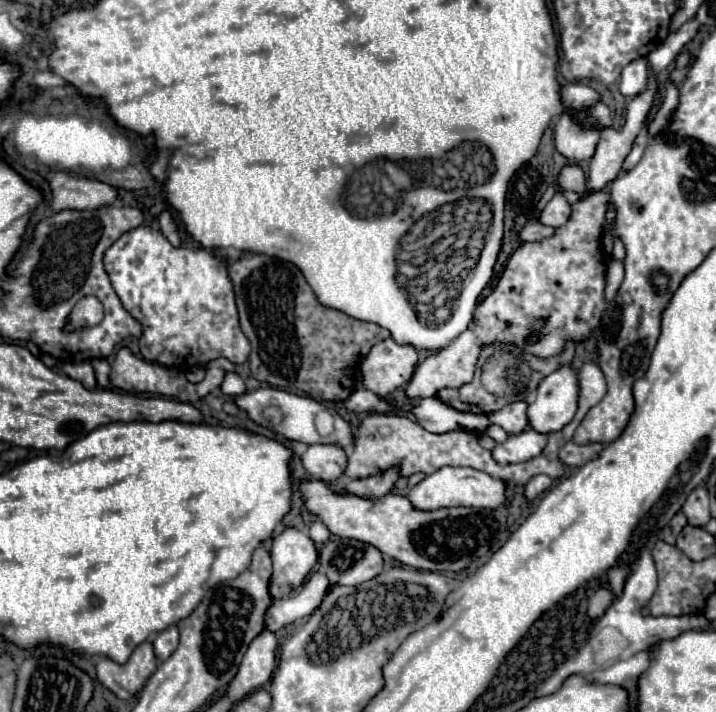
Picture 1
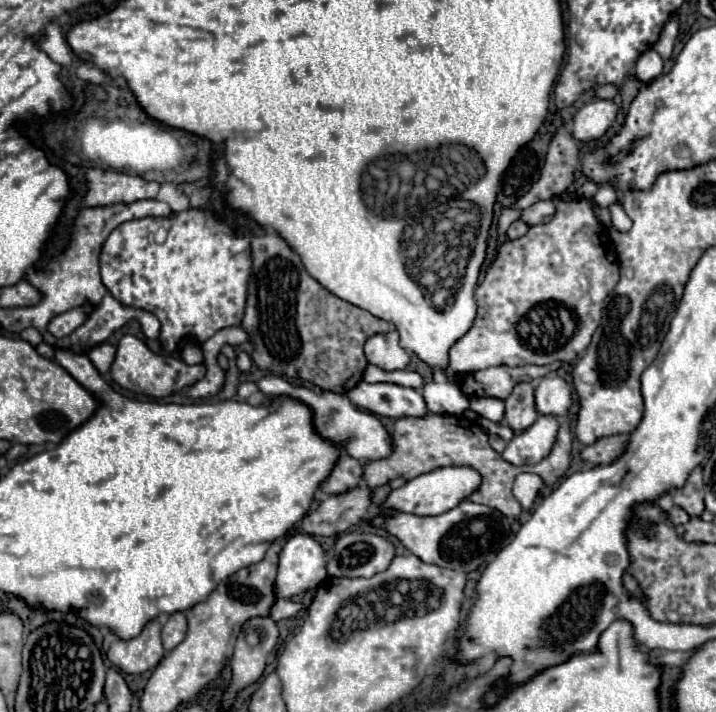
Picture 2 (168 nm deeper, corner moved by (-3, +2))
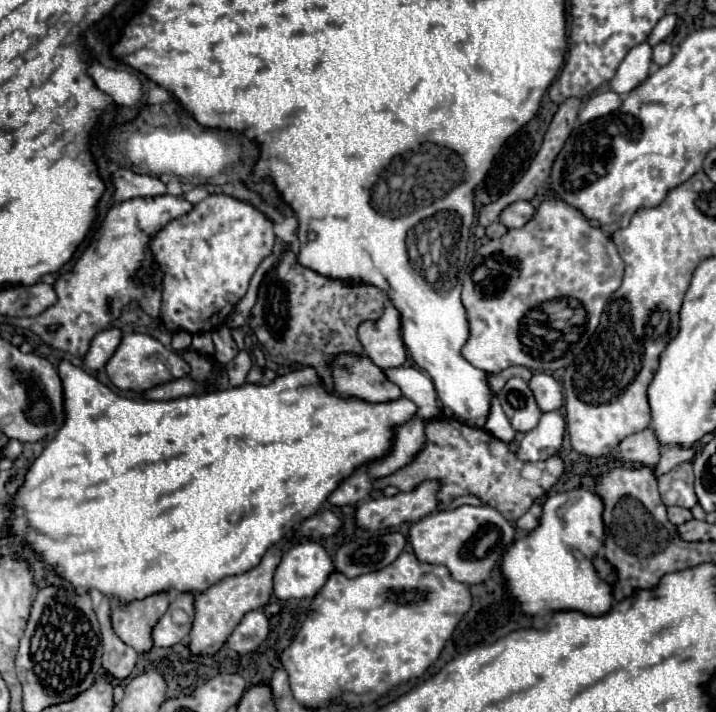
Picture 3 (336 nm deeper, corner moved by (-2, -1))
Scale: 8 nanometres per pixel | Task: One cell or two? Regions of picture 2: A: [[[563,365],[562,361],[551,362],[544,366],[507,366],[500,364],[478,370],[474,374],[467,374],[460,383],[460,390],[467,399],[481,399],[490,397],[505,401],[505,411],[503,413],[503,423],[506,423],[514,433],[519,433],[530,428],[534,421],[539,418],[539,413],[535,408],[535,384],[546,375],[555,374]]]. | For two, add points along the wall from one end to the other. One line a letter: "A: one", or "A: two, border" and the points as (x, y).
A: two, border (534, 385), (530, 382), (520, 382), (505, 400)

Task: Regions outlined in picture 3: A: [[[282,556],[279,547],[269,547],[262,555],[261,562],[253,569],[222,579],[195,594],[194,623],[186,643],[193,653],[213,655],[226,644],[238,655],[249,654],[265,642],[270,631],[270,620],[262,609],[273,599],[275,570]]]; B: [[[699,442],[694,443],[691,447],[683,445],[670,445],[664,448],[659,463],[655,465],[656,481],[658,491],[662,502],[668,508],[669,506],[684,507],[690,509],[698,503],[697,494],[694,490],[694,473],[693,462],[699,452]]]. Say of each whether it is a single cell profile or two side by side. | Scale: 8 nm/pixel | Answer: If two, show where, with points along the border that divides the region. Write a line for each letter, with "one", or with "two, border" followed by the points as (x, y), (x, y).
A: two, border (261, 610), (250, 610), (225, 639), (226, 643)
B: two, border (691, 461), (688, 460), (677, 464), (663, 474), (656, 476)

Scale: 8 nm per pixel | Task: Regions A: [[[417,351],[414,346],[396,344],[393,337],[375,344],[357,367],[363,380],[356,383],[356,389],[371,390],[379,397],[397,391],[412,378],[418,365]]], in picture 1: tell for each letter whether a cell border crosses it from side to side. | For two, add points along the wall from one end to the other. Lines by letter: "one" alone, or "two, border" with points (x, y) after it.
A: one

